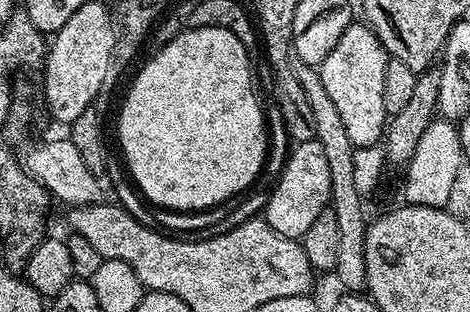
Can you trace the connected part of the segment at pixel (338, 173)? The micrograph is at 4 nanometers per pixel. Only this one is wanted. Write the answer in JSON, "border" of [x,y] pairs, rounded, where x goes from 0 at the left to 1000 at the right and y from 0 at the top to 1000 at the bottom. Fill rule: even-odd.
{"border":[[[634,189],[619,196],[617,215],[628,240],[630,260],[643,276],[645,298],[651,301],[653,327],[660,333],[660,353],[668,359],[668,397],[672,410],[672,449],[691,484],[691,503],[700,522],[702,583],[704,583],[704,644],[702,667],[719,705],[719,740],[726,760],[719,772],[717,843],[711,862],[711,885],[717,885],[721,904],[734,920],[732,929],[743,939],[764,939],[779,910],[781,885],[777,878],[777,737],[781,731],[781,702],[774,705],[770,673],[770,625],[757,599],[753,567],[751,494],[755,465],[745,455],[745,436],[730,401],[728,378],[721,375],[719,353],[713,349],[711,327],[702,317],[702,301],[694,292],[694,276],[685,266],[679,221],[666,208],[651,205]]]}

